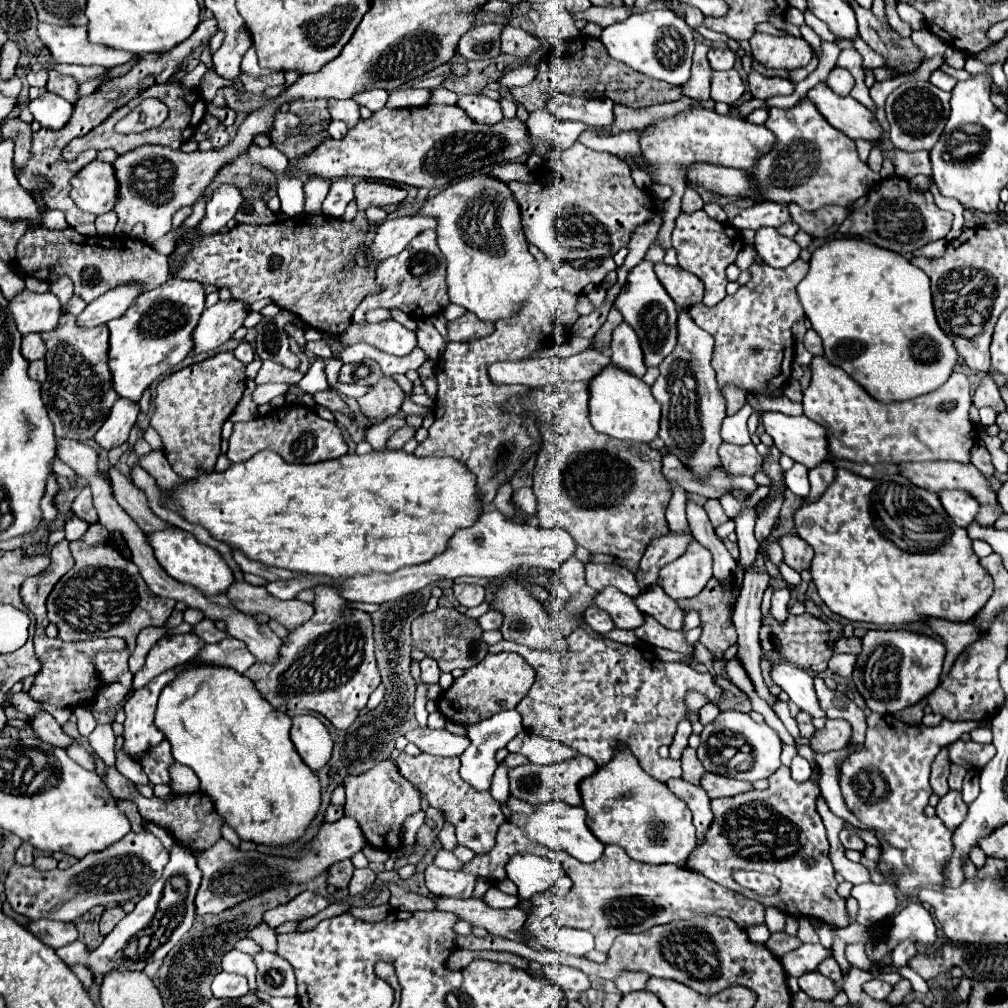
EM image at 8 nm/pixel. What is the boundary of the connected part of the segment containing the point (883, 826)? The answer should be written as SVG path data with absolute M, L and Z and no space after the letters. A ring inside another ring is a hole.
M866 716L866 746L862 752L852 754L846 766L840 770L840 788L848 810L866 826L876 828L876 836L882 842L880 870L896 876L898 890L906 898L906 908L894 918L892 934L898 938L914 938L924 948L936 942L936 926L928 910L922 908L914 890L922 886L944 886L942 868L952 852L952 830L944 826L937 816L924 816L932 788L928 784L930 766L944 744L956 742L962 734L974 728L990 728L990 720L966 720L950 722L942 720L938 726L910 726L900 722L896 716Z

